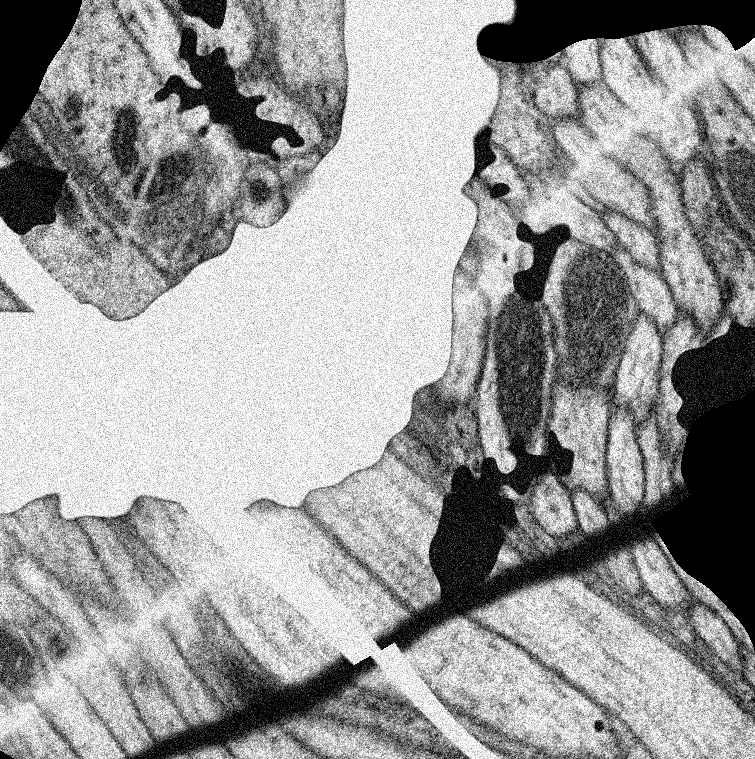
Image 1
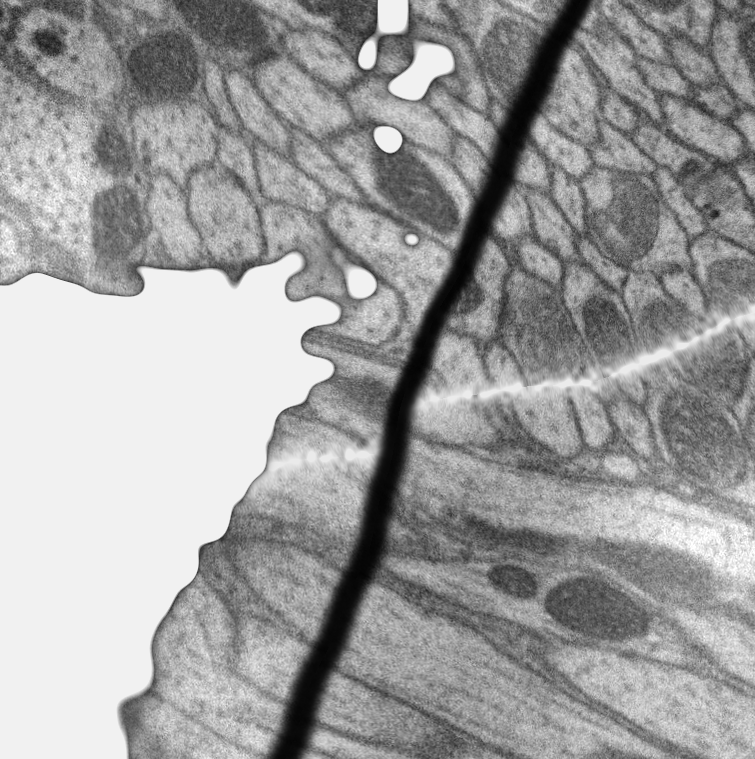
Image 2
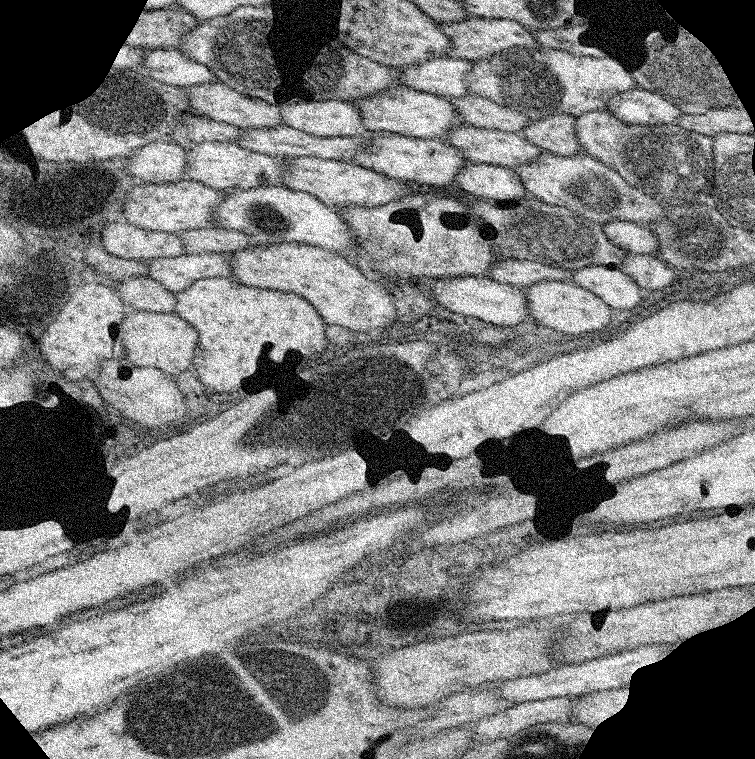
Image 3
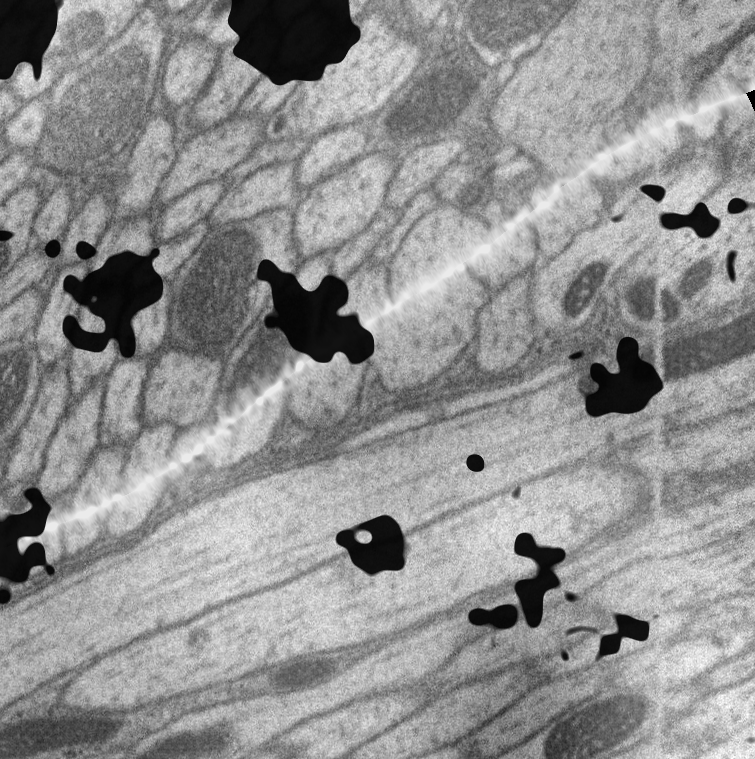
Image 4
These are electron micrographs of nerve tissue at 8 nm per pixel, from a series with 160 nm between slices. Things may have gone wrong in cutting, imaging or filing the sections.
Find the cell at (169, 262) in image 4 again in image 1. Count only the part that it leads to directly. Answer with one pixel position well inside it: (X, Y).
(651, 289)

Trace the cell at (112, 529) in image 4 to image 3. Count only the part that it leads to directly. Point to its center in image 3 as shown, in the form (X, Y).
(570, 307)

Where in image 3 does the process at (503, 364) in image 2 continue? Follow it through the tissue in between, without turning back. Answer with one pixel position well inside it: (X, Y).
(524, 272)

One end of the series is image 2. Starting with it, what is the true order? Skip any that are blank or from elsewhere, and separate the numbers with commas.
2, 3, 1, 4

